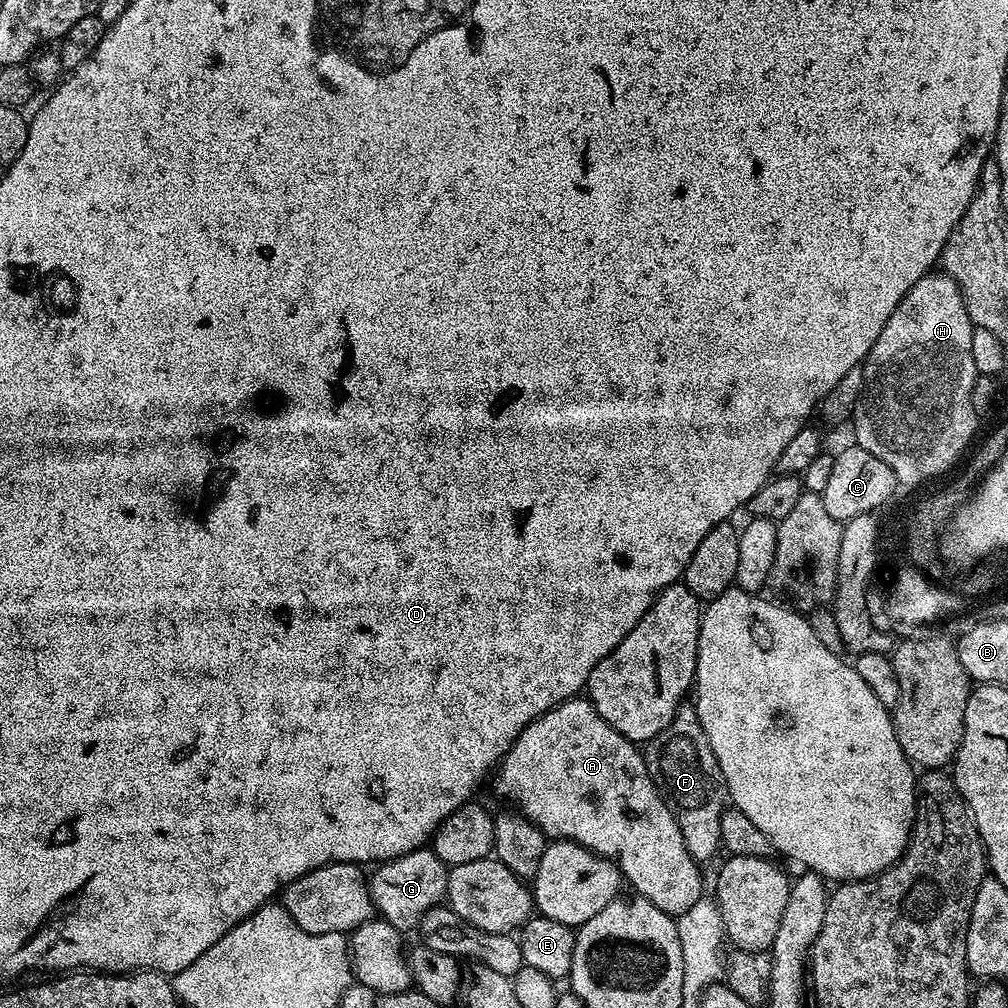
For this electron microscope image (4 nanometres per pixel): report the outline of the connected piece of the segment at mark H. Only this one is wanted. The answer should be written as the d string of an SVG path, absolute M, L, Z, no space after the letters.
M932 270L928 275L918 278L914 286L910 286L902 302L898 302L894 314L890 314L886 326L882 326L878 342L874 342L868 351L862 365L864 389L860 392L856 409L852 411L850 425L856 431L855 443L870 450L874 458L882 458L882 462L894 470L901 485L920 484L935 476L943 477L951 473L961 457L969 451L968 443L976 432L978 420L972 401L978 375L974 354L970 354L973 327L958 286L943 271Z

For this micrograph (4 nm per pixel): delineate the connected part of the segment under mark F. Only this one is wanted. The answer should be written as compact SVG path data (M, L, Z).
M681 706L674 714L670 726L666 726L666 730L655 736L653 740L647 741L643 754L654 786L660 791L660 797L674 814L678 822L678 830L682 830L682 842L686 842L686 850L690 850L690 854L697 862L705 862L717 855L722 848L720 842L722 814L726 807L724 775L718 766L718 758L714 750L710 750L706 730L702 730L695 707Z

